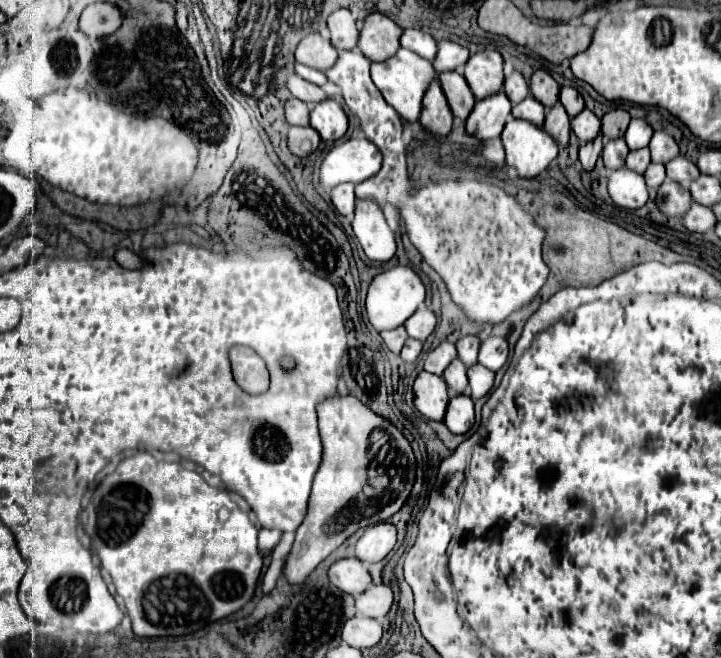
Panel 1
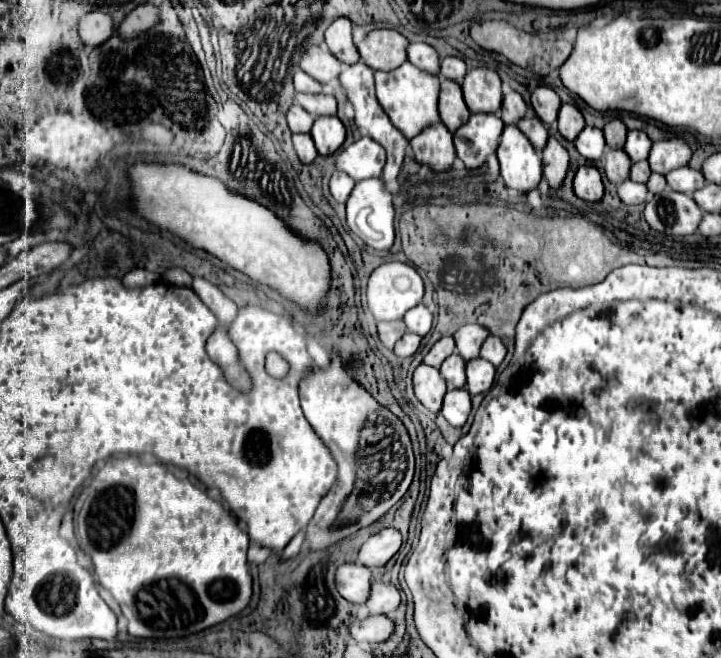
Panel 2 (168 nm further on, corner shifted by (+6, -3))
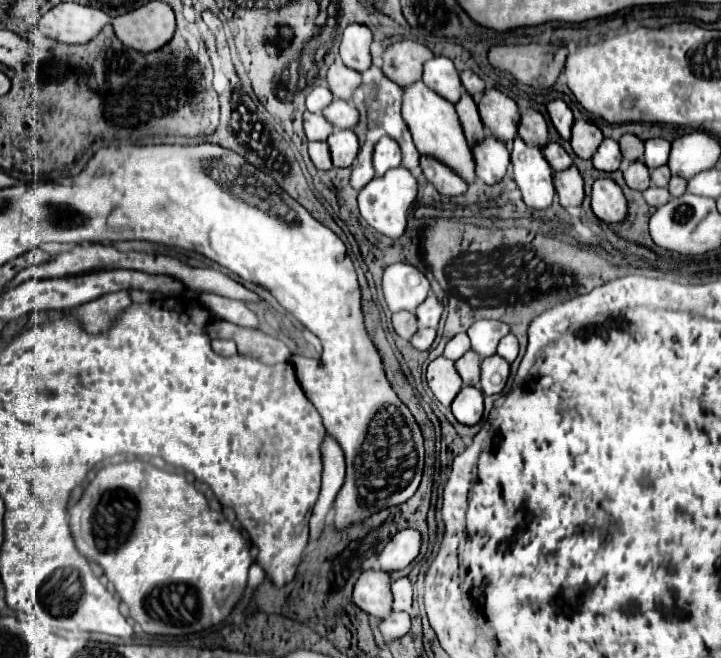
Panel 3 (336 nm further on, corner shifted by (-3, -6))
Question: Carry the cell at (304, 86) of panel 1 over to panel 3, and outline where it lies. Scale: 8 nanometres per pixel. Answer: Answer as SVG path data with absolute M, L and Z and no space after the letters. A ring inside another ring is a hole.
M338 98L324 110L324 116L338 130L352 130L360 118L360 114L352 102L344 102Z

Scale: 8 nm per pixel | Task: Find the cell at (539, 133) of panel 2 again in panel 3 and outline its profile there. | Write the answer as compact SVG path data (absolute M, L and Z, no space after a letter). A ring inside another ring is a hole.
M550 142L546 148L544 148L544 158L548 160L548 164L556 170L556 172L562 172L562 170L568 170L574 166L572 158L568 156L568 152L556 144L556 142Z

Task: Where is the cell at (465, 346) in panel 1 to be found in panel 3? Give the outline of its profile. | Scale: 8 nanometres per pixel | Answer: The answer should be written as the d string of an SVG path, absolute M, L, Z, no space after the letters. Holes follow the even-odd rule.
M480 320L468 328L472 350L482 358L496 354L496 346L506 334L510 334L510 326L498 320Z

